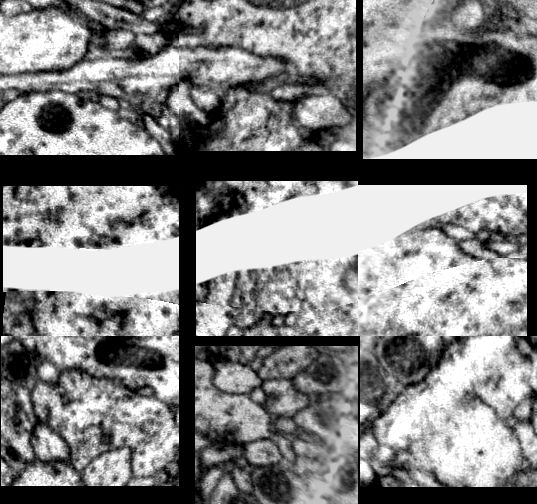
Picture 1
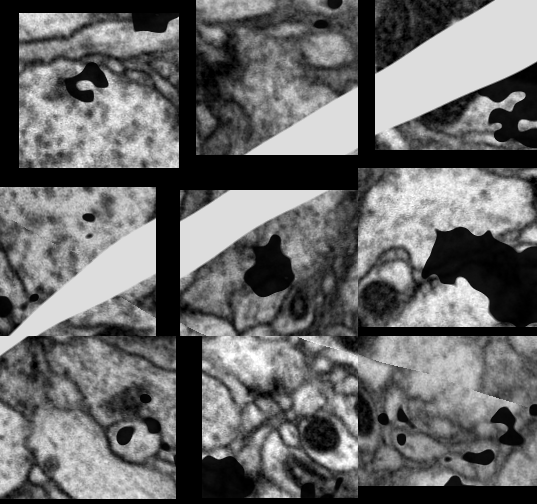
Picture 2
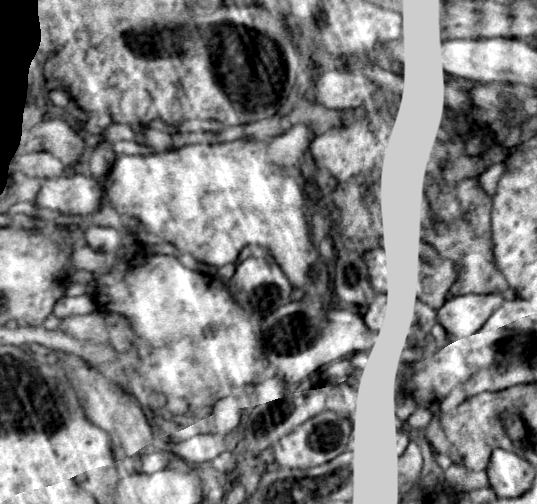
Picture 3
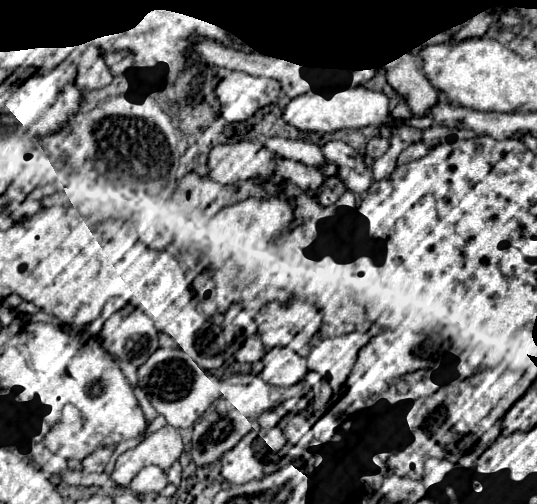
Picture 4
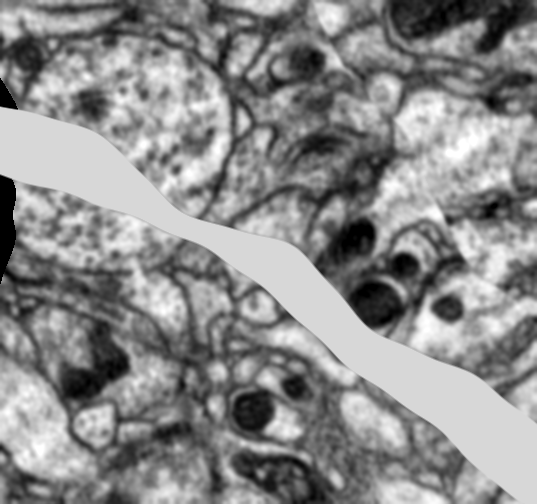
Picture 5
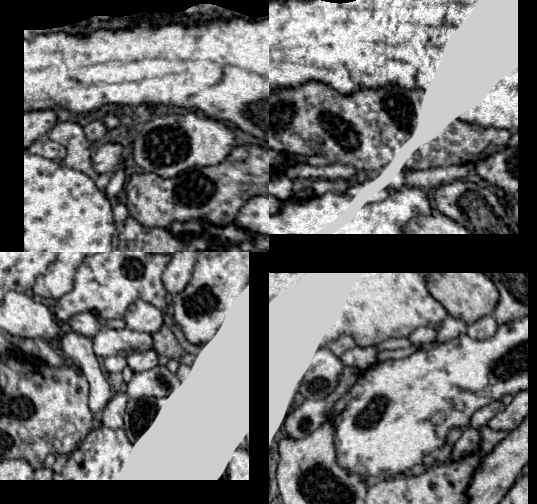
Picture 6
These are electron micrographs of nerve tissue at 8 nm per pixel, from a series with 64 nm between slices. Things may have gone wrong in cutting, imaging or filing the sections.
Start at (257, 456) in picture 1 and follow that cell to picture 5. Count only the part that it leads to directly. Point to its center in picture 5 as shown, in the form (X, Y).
(244, 371)

